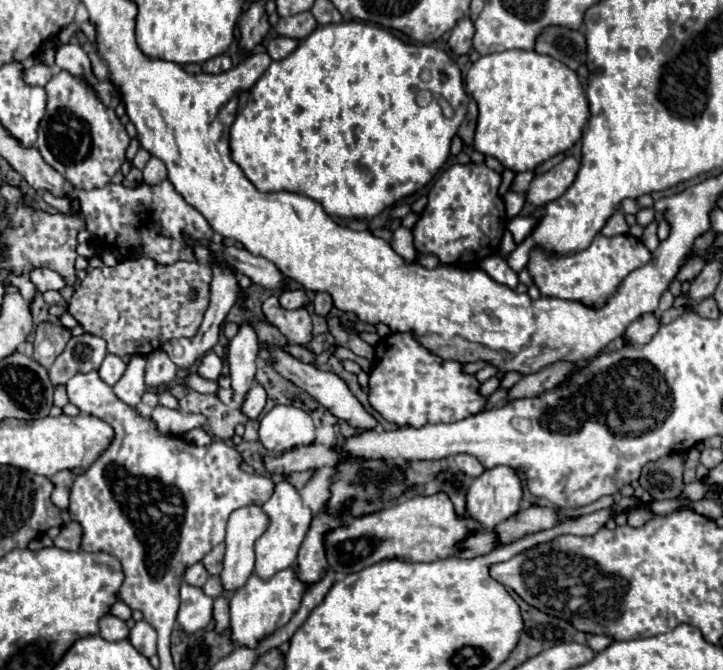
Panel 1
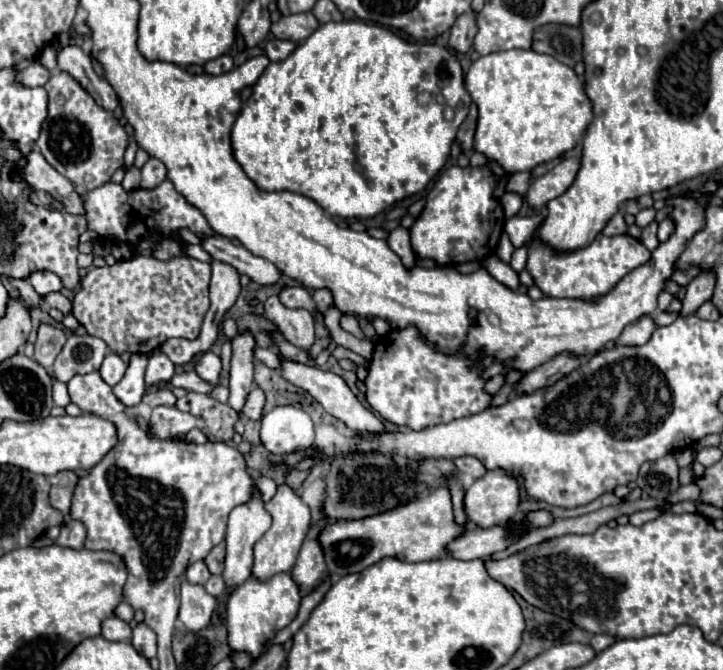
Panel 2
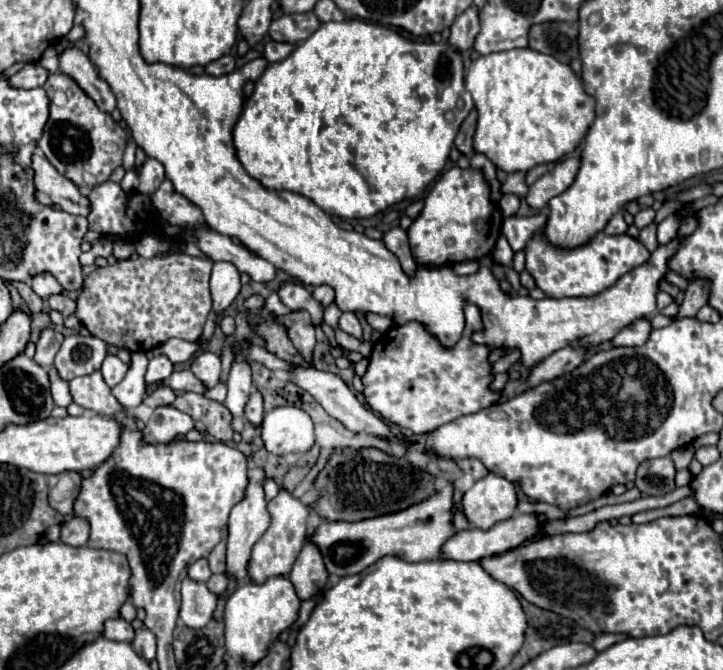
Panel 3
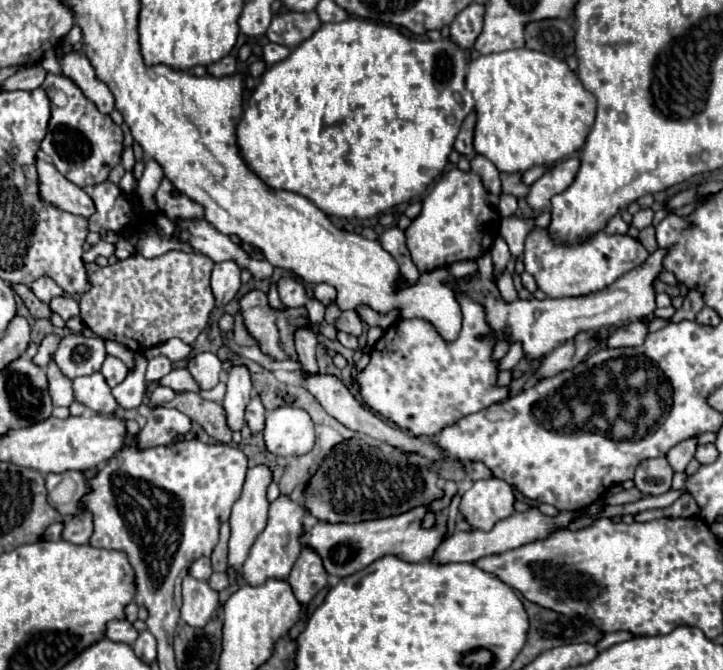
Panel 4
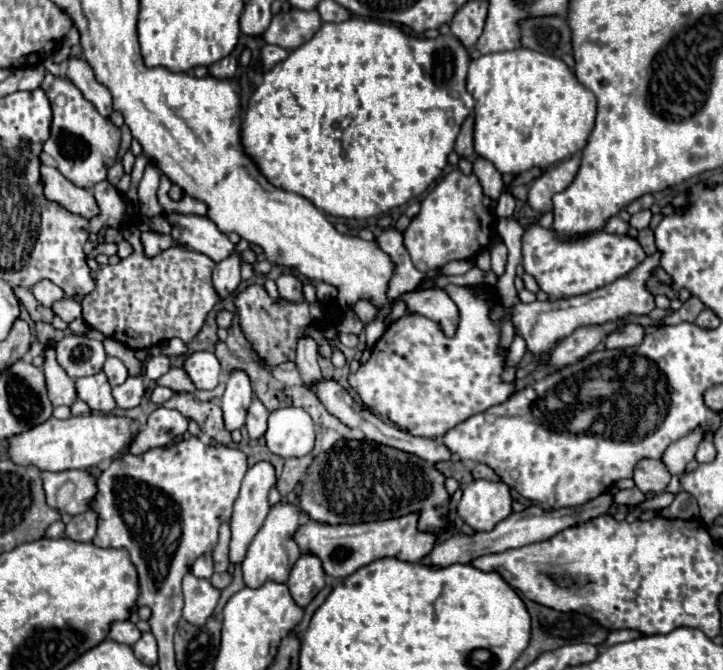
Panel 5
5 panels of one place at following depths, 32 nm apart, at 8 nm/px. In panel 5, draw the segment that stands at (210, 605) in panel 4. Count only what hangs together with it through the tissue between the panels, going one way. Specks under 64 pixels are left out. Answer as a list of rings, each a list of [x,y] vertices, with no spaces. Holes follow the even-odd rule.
[[[188,572],[184,576],[184,610],[182,616],[190,622],[190,624],[206,624],[206,620],[210,618],[212,610],[216,608],[218,600],[220,600],[220,592],[218,588],[214,588],[210,584],[210,580],[200,580],[196,576],[192,576],[192,572]]]

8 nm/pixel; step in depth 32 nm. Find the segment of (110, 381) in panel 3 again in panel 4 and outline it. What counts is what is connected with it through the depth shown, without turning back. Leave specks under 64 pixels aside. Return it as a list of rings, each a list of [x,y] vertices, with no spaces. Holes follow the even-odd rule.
[[[108,356],[108,358],[104,360],[102,374],[106,376],[106,382],[108,382],[110,386],[116,386],[116,384],[120,384],[120,382],[126,378],[128,368],[124,366],[122,360],[118,360],[118,358],[114,358],[114,356]]]

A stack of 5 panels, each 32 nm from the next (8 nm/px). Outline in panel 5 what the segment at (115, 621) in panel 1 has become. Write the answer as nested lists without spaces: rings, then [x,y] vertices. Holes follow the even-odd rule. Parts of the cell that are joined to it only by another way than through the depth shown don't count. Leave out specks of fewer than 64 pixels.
[[[124,620],[124,622],[114,622],[112,628],[110,628],[110,638],[120,642],[120,644],[128,644],[128,646],[134,646],[136,640],[140,640],[142,632],[136,628],[136,624],[132,624],[130,620]]]

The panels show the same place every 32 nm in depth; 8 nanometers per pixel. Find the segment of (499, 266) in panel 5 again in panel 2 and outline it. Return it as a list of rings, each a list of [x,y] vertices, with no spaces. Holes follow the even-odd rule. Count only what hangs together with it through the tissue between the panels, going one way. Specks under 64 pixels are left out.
[[[502,234],[502,236],[500,236],[500,242],[498,242],[498,248],[496,248],[496,252],[494,252],[496,258],[500,258],[504,264],[508,264],[510,258],[512,258],[512,252],[514,252],[512,242],[508,240],[506,234]]]

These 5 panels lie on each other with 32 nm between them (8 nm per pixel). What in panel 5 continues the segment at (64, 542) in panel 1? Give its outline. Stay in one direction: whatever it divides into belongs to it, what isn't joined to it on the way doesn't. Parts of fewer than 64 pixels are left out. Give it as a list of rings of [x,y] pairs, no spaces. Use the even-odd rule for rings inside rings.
[[[88,510],[84,514],[72,516],[66,524],[66,538],[76,542],[90,542],[98,528],[98,516],[94,510]]]

